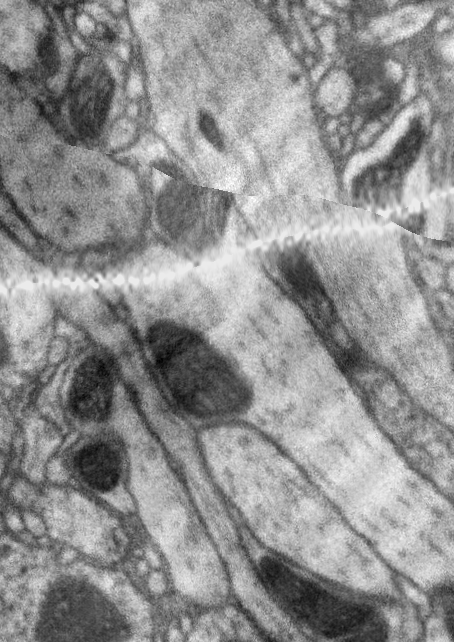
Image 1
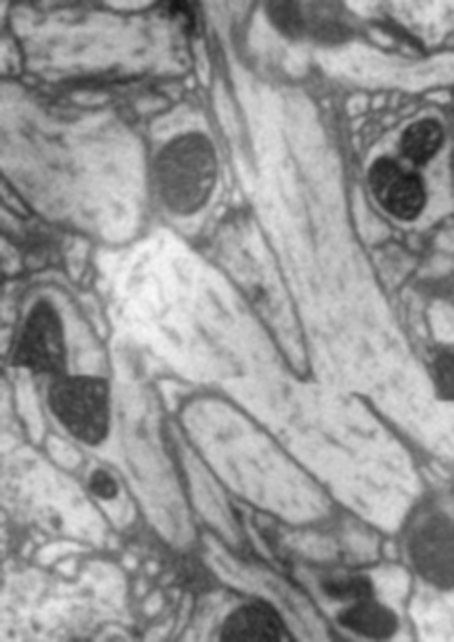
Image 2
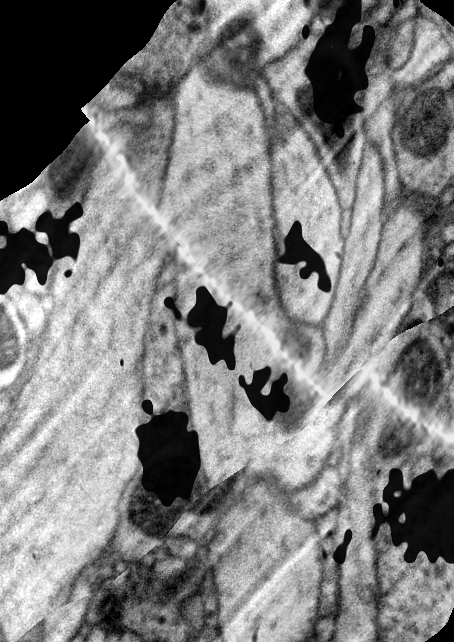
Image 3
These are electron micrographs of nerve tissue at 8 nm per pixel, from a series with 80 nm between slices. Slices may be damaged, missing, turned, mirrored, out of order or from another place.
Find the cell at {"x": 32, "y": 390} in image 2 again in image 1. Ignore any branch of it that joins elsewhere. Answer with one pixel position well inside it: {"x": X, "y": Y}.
{"x": 42, "y": 441}

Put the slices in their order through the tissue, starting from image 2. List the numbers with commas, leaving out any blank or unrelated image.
2, 3, 1

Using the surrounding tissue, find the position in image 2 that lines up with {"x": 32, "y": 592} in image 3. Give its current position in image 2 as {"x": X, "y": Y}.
{"x": 224, "y": 27}

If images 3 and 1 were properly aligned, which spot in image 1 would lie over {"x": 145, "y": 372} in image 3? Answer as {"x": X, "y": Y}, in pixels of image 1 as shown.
{"x": 306, "y": 261}

